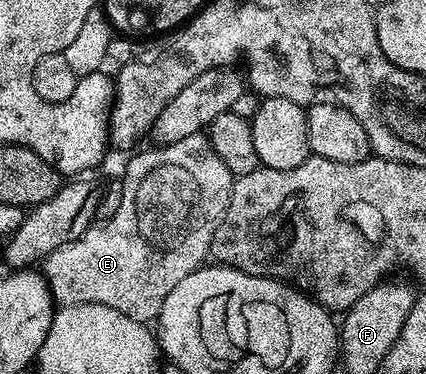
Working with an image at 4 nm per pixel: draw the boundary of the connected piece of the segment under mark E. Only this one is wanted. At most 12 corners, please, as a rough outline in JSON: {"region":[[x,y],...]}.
{"region":[[209,135],[142,152],[114,218],[44,261],[58,306],[157,321],[235,177]]}

